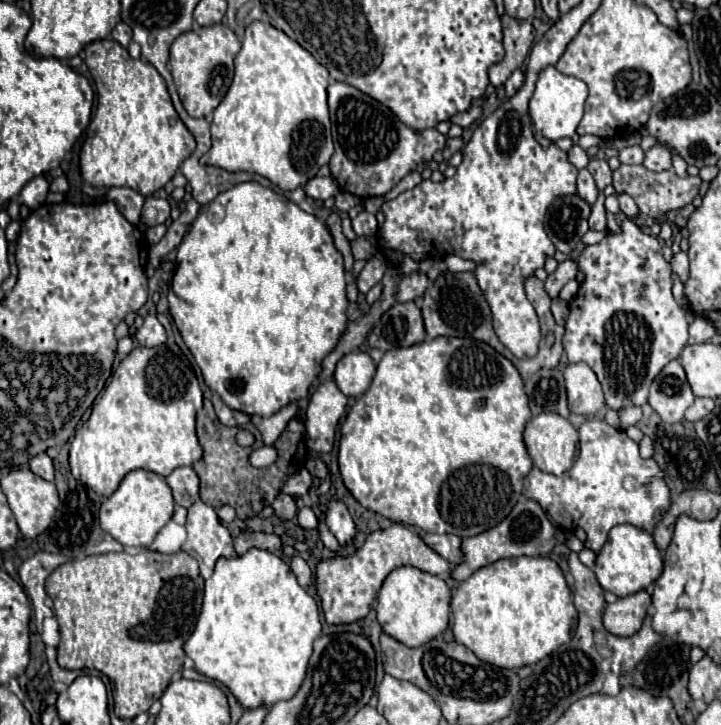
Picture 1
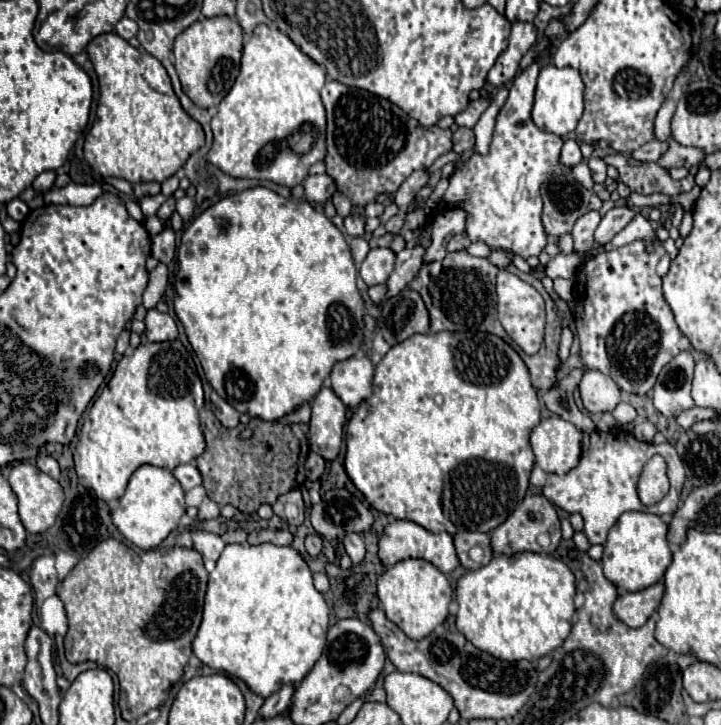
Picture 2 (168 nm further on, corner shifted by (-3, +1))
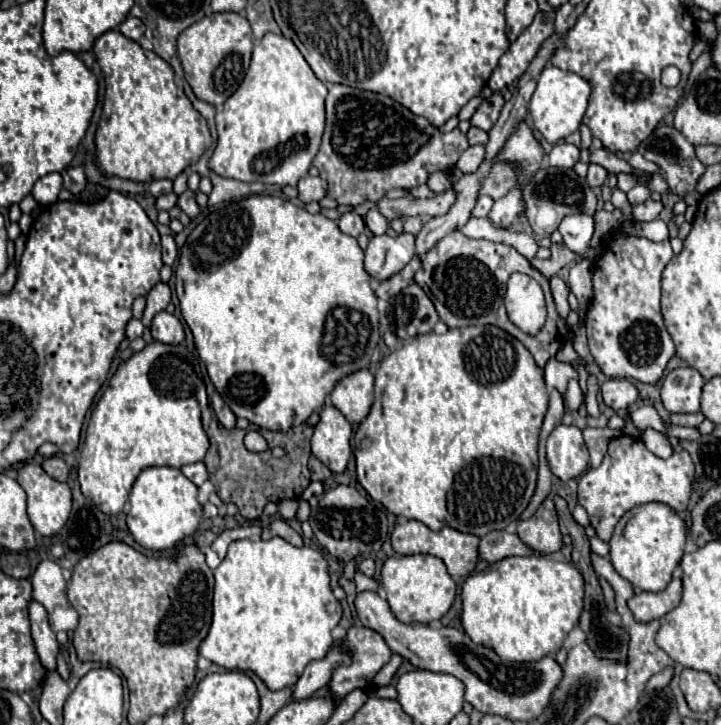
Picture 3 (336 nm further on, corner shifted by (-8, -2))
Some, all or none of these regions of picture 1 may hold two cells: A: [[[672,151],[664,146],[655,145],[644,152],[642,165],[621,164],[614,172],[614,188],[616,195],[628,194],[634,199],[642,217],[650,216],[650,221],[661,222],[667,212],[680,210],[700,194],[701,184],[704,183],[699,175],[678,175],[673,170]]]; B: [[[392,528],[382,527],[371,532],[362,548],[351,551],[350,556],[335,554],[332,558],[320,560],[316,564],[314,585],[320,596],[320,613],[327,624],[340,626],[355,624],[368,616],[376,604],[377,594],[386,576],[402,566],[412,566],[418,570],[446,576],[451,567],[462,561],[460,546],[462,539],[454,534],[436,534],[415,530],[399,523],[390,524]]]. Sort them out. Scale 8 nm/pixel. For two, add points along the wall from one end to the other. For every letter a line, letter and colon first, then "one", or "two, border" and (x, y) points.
A: two, border (642, 165), (653, 171), (672, 169)
B: two, border (417, 530), (416, 533), (419, 537), (451, 566)

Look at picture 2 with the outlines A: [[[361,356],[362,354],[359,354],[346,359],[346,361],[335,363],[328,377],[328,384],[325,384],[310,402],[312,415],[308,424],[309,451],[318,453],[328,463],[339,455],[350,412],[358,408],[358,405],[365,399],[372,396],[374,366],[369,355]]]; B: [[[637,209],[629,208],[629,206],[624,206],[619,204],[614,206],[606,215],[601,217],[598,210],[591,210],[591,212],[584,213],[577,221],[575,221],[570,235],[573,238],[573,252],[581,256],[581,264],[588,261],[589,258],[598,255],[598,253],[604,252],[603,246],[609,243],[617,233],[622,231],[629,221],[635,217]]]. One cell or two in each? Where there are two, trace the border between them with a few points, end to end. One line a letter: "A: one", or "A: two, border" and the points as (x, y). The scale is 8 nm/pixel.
A: two, border (328, 383), (332, 392), (350, 411)
B: two, border (602, 217), (593, 233), (594, 239), (602, 246)

